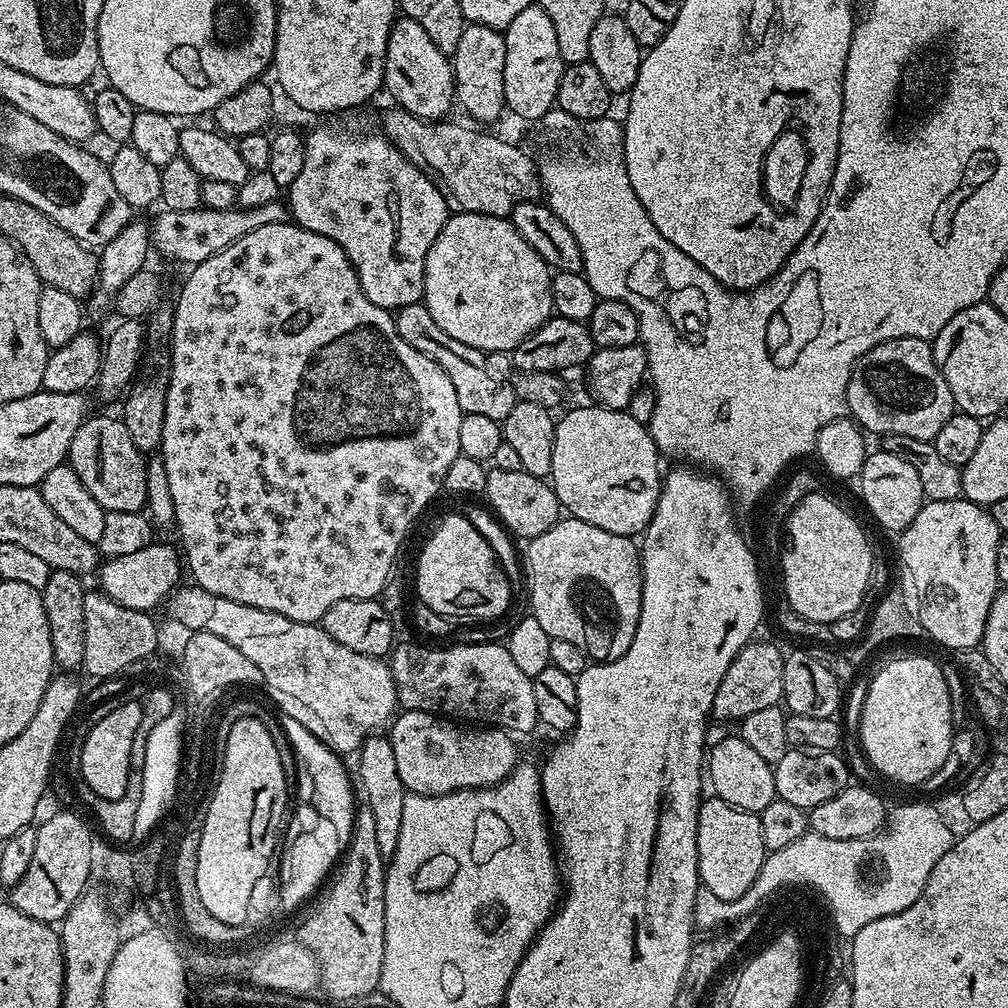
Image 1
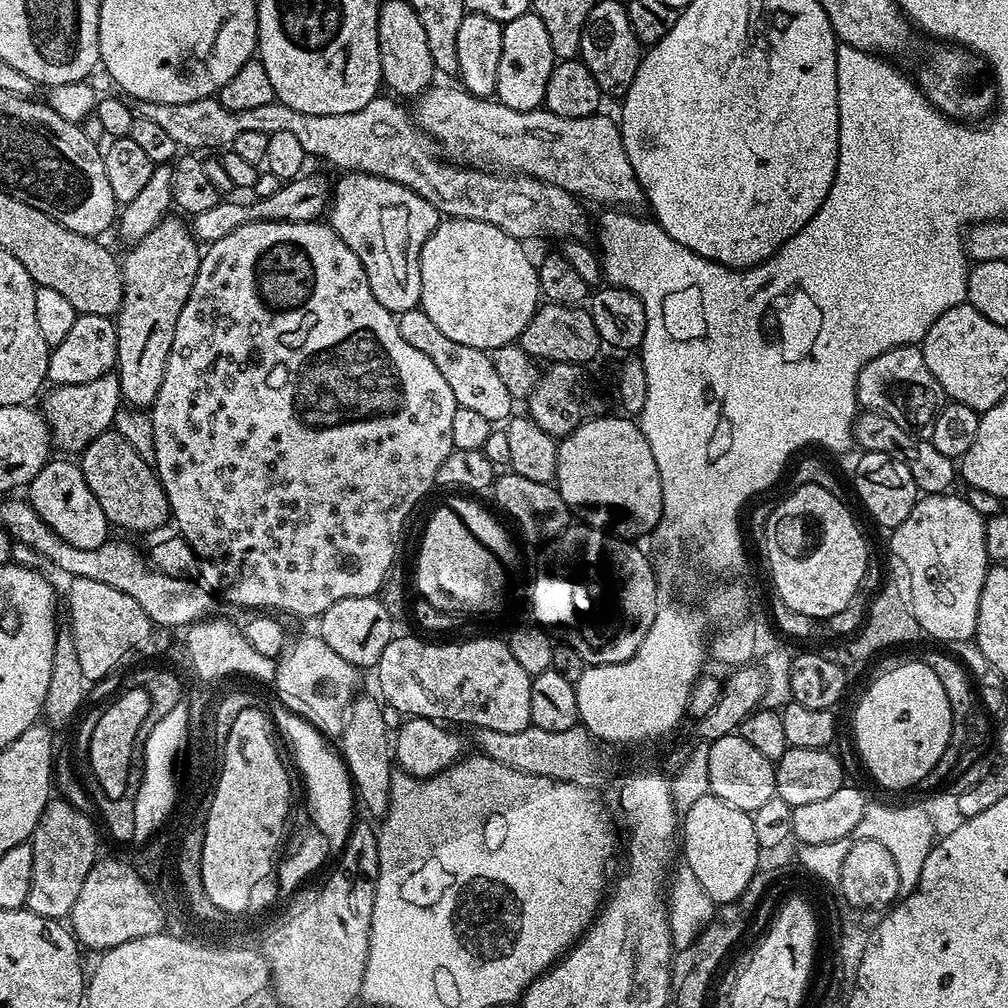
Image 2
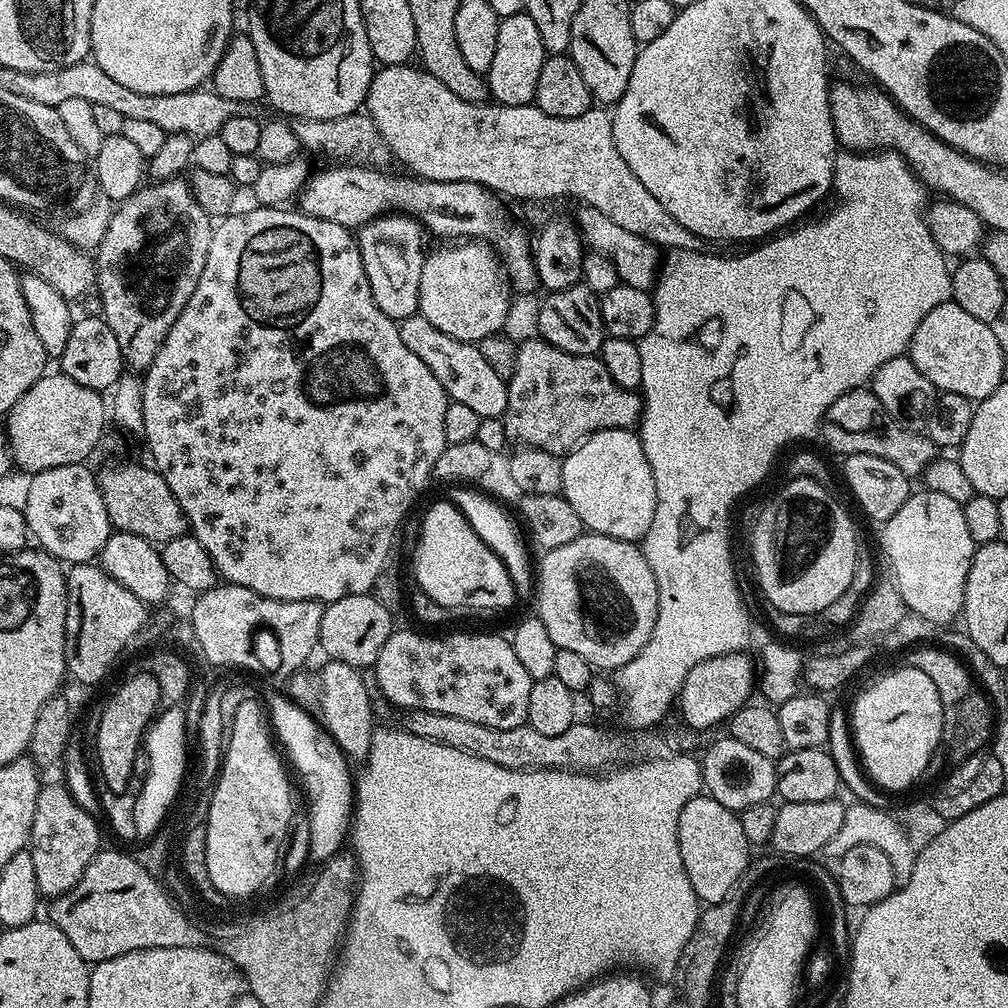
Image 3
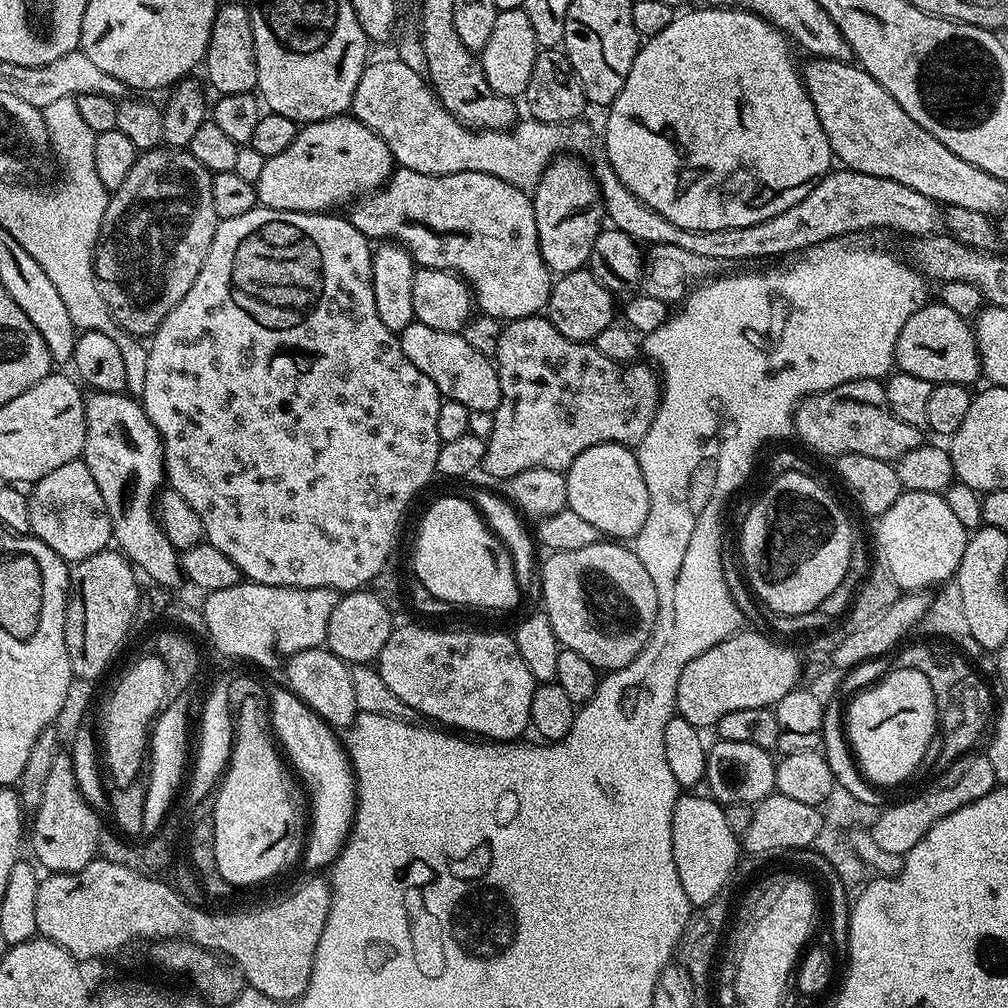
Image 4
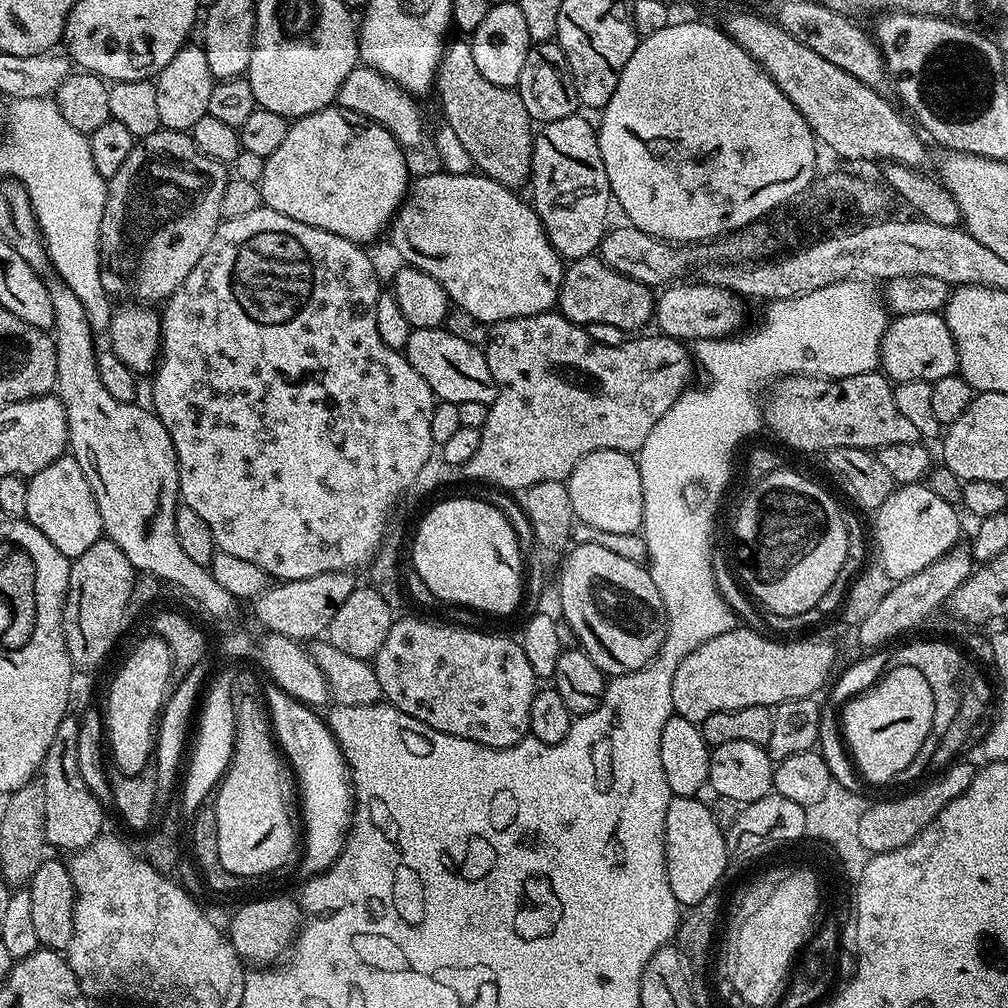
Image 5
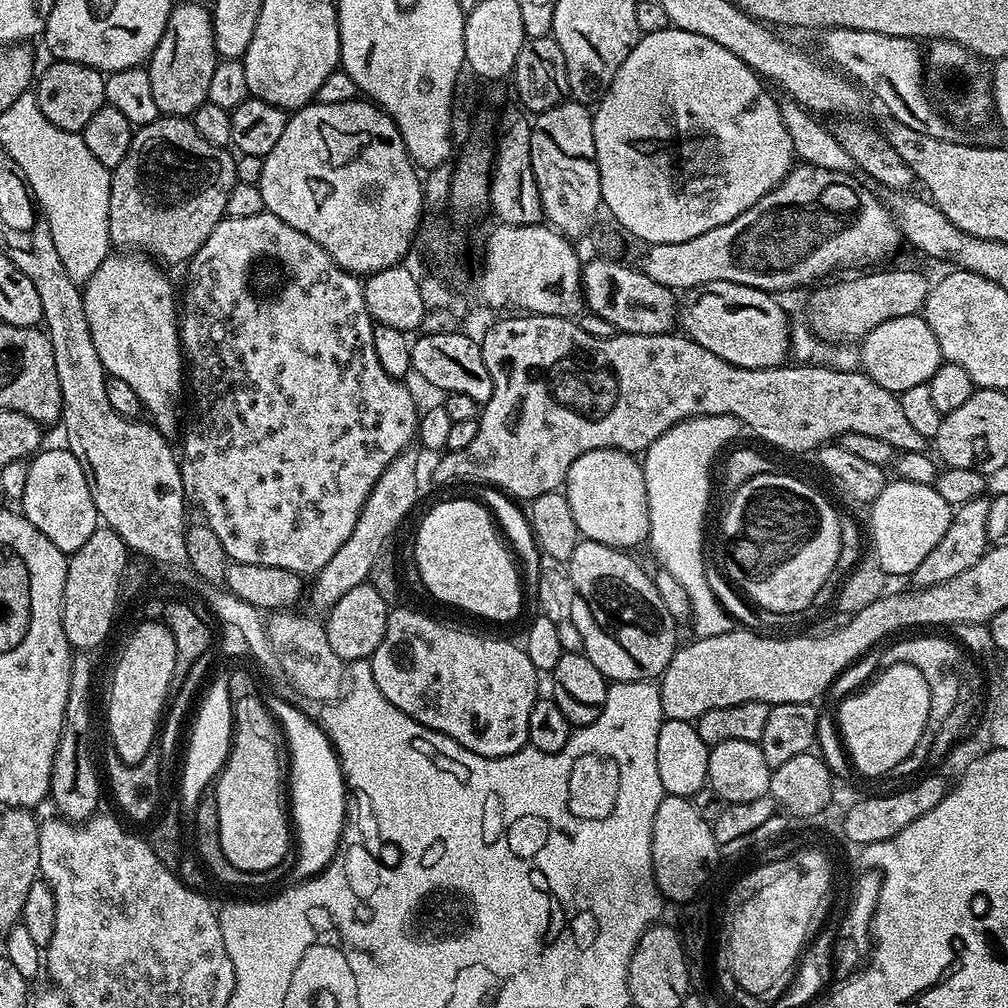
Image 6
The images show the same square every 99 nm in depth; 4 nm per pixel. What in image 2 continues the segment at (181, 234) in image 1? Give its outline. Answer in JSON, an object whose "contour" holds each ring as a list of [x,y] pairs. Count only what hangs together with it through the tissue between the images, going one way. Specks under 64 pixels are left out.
{"contour":[[[301,174],[294,180],[281,183],[274,194],[253,199],[253,204],[239,204],[236,200],[225,199],[214,205],[203,214],[191,217],[190,227],[197,241],[205,245],[213,244],[218,238],[226,238],[230,230],[238,230],[238,226],[246,226],[250,222],[269,220],[270,222],[302,222],[310,224],[319,221],[325,215],[330,204],[330,180],[324,176],[308,176]]]}

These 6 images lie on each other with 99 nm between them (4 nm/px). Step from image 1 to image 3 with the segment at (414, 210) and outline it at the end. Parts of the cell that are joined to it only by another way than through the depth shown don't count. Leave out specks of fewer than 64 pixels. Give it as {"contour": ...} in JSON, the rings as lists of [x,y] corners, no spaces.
{"contour":[[[403,214],[379,216],[359,229],[356,236],[374,302],[382,314],[397,322],[417,315],[420,307],[418,282],[426,255],[424,236],[426,232],[420,221]]]}

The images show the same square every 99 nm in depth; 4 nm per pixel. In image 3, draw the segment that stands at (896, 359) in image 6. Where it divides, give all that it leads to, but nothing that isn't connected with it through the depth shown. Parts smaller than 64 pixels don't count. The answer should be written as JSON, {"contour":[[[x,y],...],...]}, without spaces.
{"contour":[[[947,300],[942,306],[934,306],[934,310],[918,322],[906,354],[914,366],[930,378],[937,393],[962,394],[962,398],[979,402],[994,394],[1006,378],[1004,348],[996,337],[996,330],[993,325],[982,322],[982,318],[974,318],[974,314],[962,310],[955,300]]]}

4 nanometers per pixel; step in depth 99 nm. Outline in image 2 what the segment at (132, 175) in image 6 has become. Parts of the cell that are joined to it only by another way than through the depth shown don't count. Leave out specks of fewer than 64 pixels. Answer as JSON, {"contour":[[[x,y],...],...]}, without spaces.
{"contour":[[[165,218],[158,222],[146,238],[127,249],[124,260],[119,261],[122,278],[122,302],[117,310],[114,323],[118,338],[115,373],[120,387],[121,401],[129,408],[151,409],[154,398],[158,398],[158,386],[162,386],[162,374],[166,374],[166,358],[174,342],[174,326],[178,326],[178,314],[190,298],[194,278],[200,269],[201,245],[192,234],[192,229],[183,219]]]}

